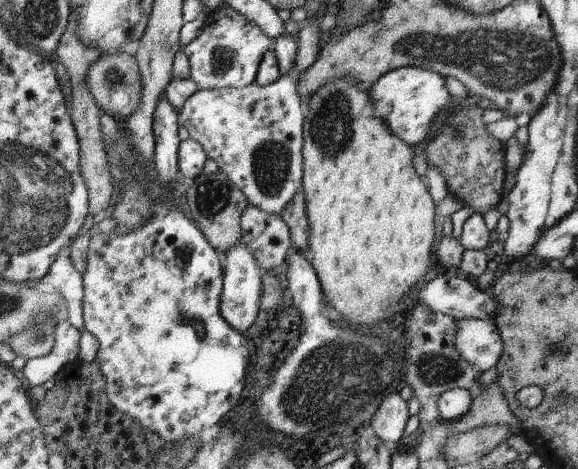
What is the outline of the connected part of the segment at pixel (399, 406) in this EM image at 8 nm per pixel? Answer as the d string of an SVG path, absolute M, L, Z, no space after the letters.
M394 392L382 401L381 408L377 410L371 426L380 440L398 443L403 438L404 428L409 418L406 401L400 397L399 392Z

